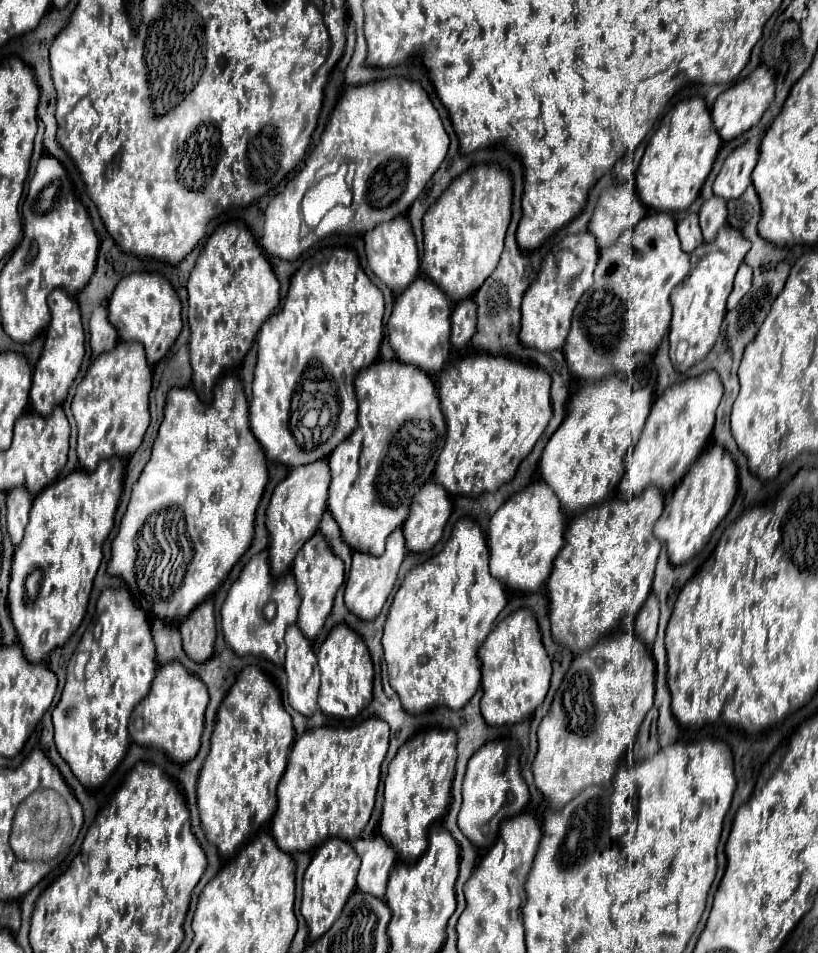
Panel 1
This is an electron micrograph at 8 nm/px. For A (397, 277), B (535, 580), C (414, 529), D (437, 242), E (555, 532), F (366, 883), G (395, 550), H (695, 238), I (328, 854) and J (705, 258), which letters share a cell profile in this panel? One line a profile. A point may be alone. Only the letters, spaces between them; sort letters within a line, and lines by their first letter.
A
B E
C
D
F
G
H
I
J

